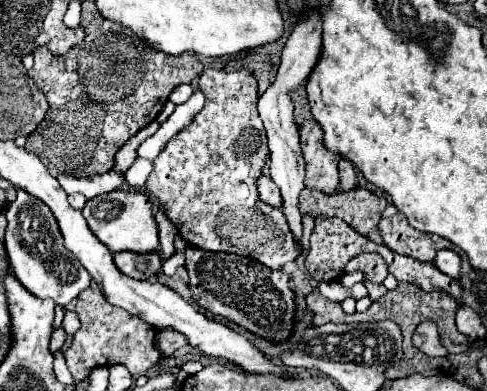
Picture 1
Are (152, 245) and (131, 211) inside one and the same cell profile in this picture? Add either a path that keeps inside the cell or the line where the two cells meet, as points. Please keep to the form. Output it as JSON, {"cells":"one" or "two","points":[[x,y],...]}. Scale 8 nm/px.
{"cells":"one","points":[[145,228]]}

